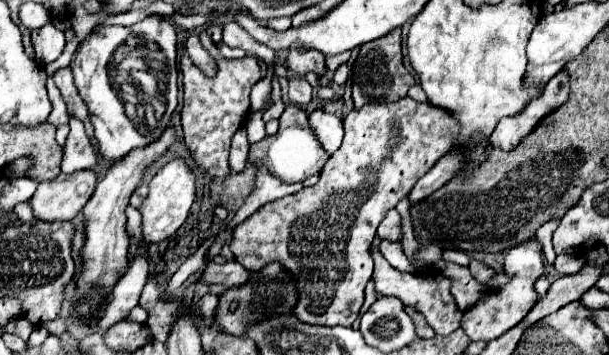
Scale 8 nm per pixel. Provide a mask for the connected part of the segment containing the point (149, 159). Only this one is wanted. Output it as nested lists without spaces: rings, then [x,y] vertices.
[[[169,127],[161,139],[157,139],[153,145],[147,145],[139,151],[131,151],[131,155],[127,155],[125,159],[115,161],[107,175],[103,177],[103,181],[97,185],[93,197],[87,201],[87,205],[83,207],[83,215],[87,219],[87,241],[83,247],[83,261],[81,261],[81,275],[79,275],[79,289],[89,289],[89,287],[99,287],[105,291],[111,291],[115,287],[115,283],[119,281],[119,277],[123,275],[123,271],[127,269],[127,247],[129,247],[129,237],[125,231],[125,207],[129,205],[129,197],[135,191],[135,187],[139,185],[139,181],[143,179],[145,169],[157,161],[167,149],[169,145],[175,141],[175,129]]]

